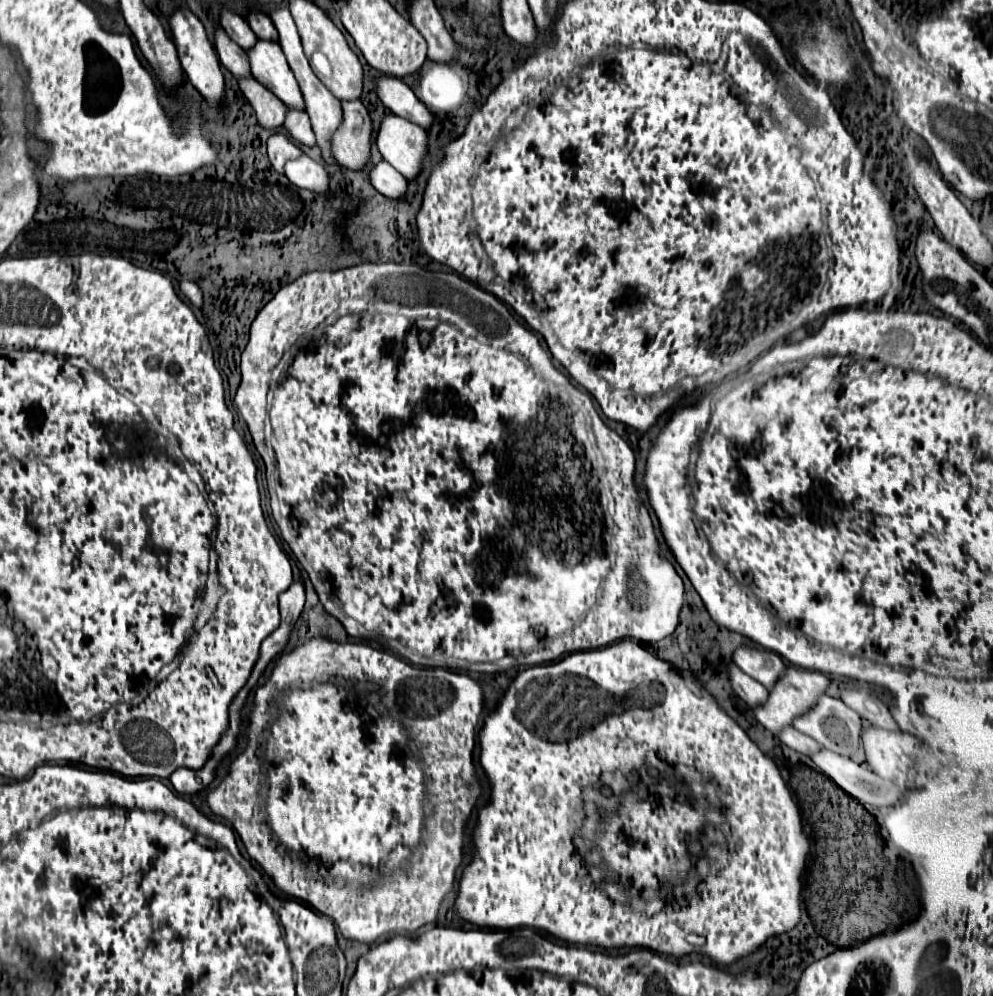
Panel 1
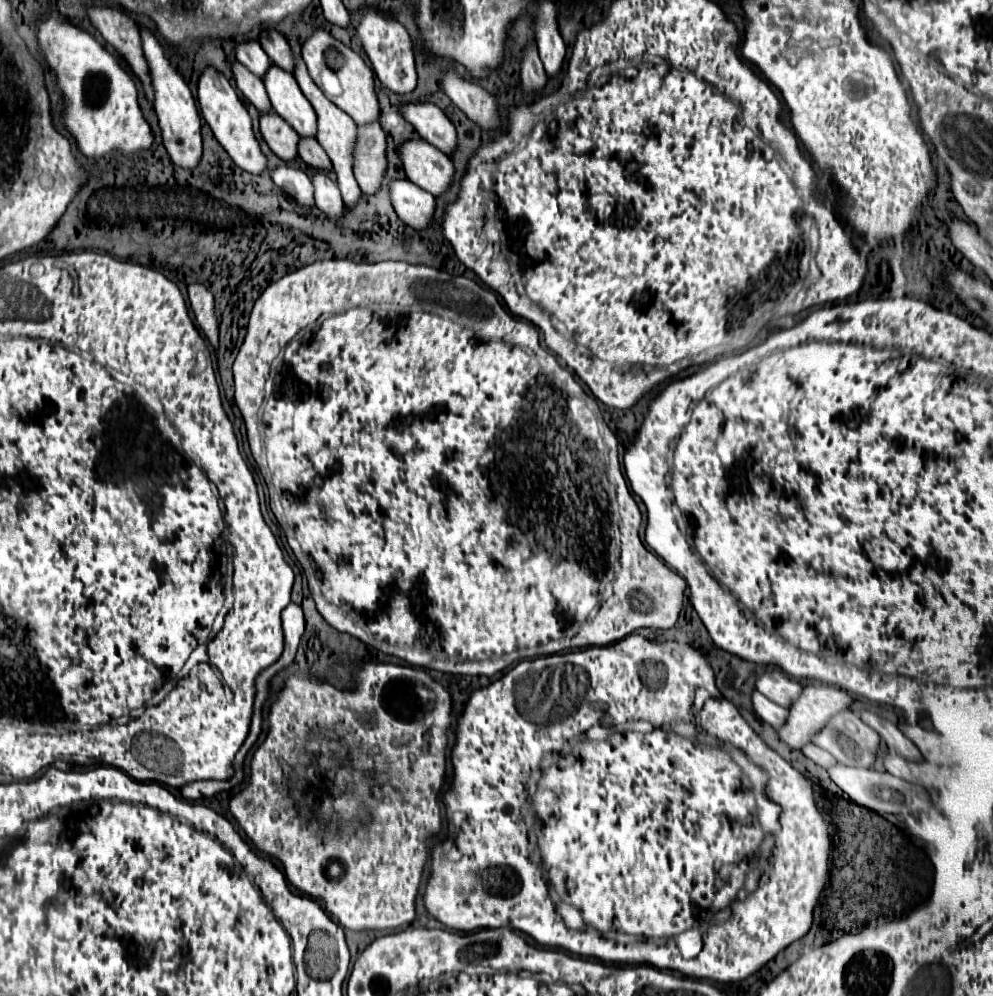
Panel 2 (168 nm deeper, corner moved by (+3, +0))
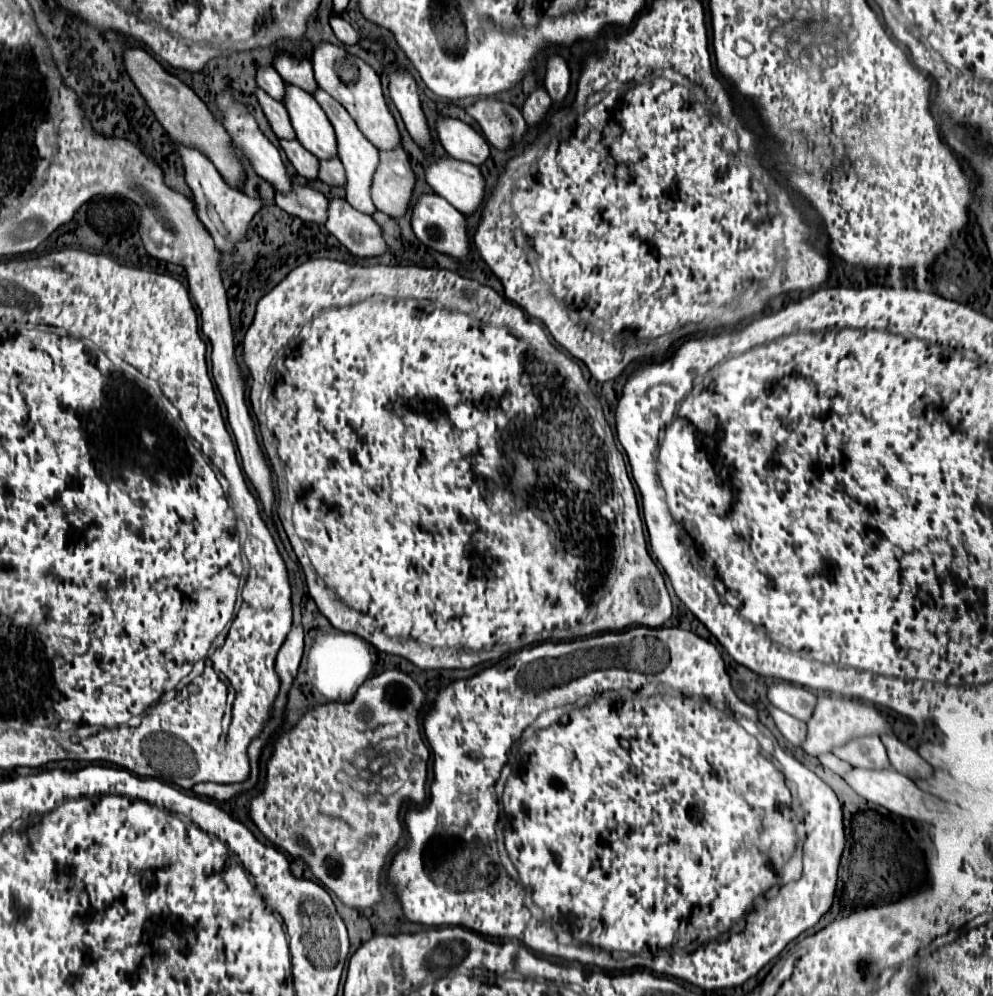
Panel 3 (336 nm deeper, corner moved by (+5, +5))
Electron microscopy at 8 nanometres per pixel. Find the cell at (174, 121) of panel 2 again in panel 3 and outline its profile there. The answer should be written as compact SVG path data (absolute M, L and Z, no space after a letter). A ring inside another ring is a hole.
M172 139L172 145L174 145L174 149L180 153L180 159L182 159L182 165L184 165L184 177L186 177L188 187L190 187L192 193L194 193L200 221L202 221L202 223L206 225L206 229L210 231L216 247L218 247L220 251L230 251L230 249L234 247L234 243L244 237L250 219L252 219L254 213L262 207L264 201L250 199L250 197L246 197L244 193L238 193L238 189L232 189L232 187L222 179L222 175L216 171L214 163L212 163L200 149L188 147L188 145L178 143L178 141L174 141L174 139Z

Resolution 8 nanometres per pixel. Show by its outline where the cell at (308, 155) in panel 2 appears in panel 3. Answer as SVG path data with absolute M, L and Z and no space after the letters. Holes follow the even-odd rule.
M330 157L330 159L322 159L320 161L318 179L324 181L324 183L328 183L328 185L344 185L346 183L344 167L338 161L338 157Z

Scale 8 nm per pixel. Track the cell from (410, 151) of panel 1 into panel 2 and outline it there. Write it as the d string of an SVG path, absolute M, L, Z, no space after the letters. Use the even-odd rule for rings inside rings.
M426 140L404 142L400 158L408 180L434 196L442 196L454 182L456 168L452 158Z

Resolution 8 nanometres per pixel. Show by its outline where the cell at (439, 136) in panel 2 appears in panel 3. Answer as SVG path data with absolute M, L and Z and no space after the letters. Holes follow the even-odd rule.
M436 117L434 131L442 147L448 155L460 161L468 161L474 165L482 165L490 155L490 147L486 139L476 133L470 125L452 119L452 117Z

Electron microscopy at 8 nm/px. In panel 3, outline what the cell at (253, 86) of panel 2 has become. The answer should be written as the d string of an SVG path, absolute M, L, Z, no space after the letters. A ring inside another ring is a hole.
M256 89L254 95L256 95L256 99L258 99L258 103L260 103L260 107L262 107L270 127L272 127L272 131L280 139L292 139L292 137L296 137L294 129L290 127L290 117L286 115L284 105L280 101L272 99L270 95L266 95L266 91L262 91L262 89Z

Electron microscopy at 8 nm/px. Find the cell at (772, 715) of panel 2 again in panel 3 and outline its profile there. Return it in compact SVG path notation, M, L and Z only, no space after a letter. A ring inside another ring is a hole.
M768 705L768 713L770 713L770 717L774 719L774 723L776 723L776 727L780 729L780 733L782 733L792 745L798 747L798 745L804 741L804 737L806 737L806 723L804 723L804 721L794 719L792 715L780 711L780 709L774 707L774 705Z

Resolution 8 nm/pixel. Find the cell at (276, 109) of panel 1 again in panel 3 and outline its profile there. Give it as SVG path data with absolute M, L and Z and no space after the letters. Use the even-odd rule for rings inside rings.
M280 139L280 147L284 149L286 157L290 159L290 163L298 171L298 175L302 175L306 179L318 177L318 159L314 155L310 155L310 151L306 151L298 143L298 139Z

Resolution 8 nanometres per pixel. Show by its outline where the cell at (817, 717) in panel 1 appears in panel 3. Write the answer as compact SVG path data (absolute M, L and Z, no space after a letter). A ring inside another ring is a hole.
M866 735L862 739L852 739L850 743L844 743L842 747L834 749L834 755L842 761L848 761L852 767L864 767L864 769L884 769L890 765L886 749L876 735Z

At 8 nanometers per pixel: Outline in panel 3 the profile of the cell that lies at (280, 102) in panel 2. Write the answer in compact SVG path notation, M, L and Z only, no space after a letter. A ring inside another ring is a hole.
M286 83L284 107L290 115L290 123L294 127L296 139L318 159L328 159L336 155L336 137L334 129L322 107L316 99L302 91L296 85Z

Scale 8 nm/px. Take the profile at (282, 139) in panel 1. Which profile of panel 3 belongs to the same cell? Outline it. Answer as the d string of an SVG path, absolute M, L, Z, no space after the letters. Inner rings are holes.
M292 183L288 193L276 195L276 205L304 221L314 221L314 223L326 221L328 199L320 191L312 189L310 185Z

